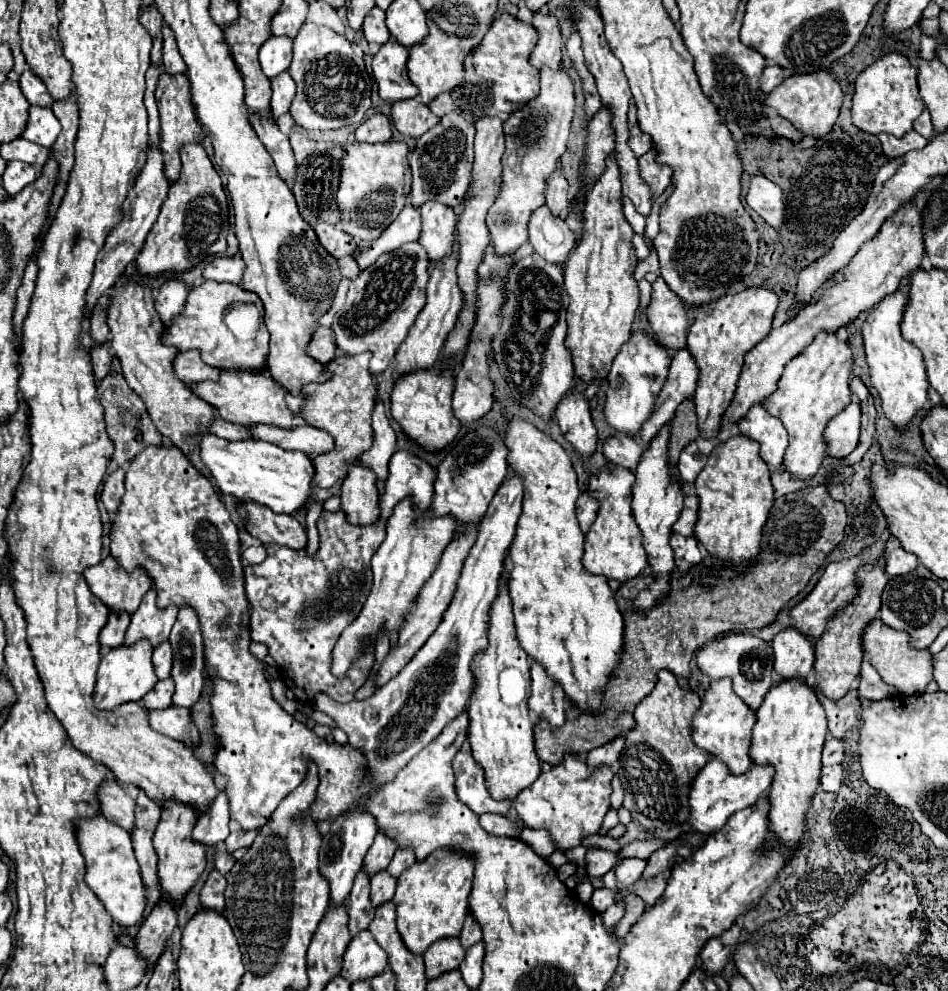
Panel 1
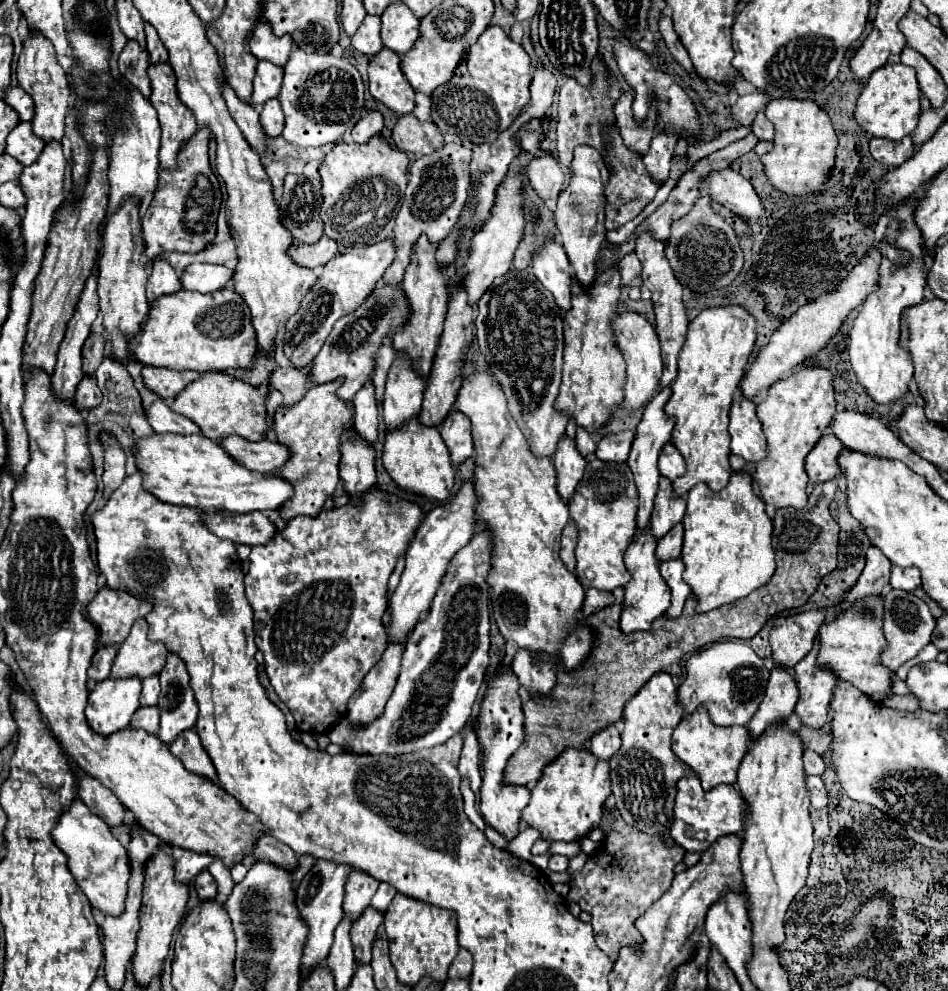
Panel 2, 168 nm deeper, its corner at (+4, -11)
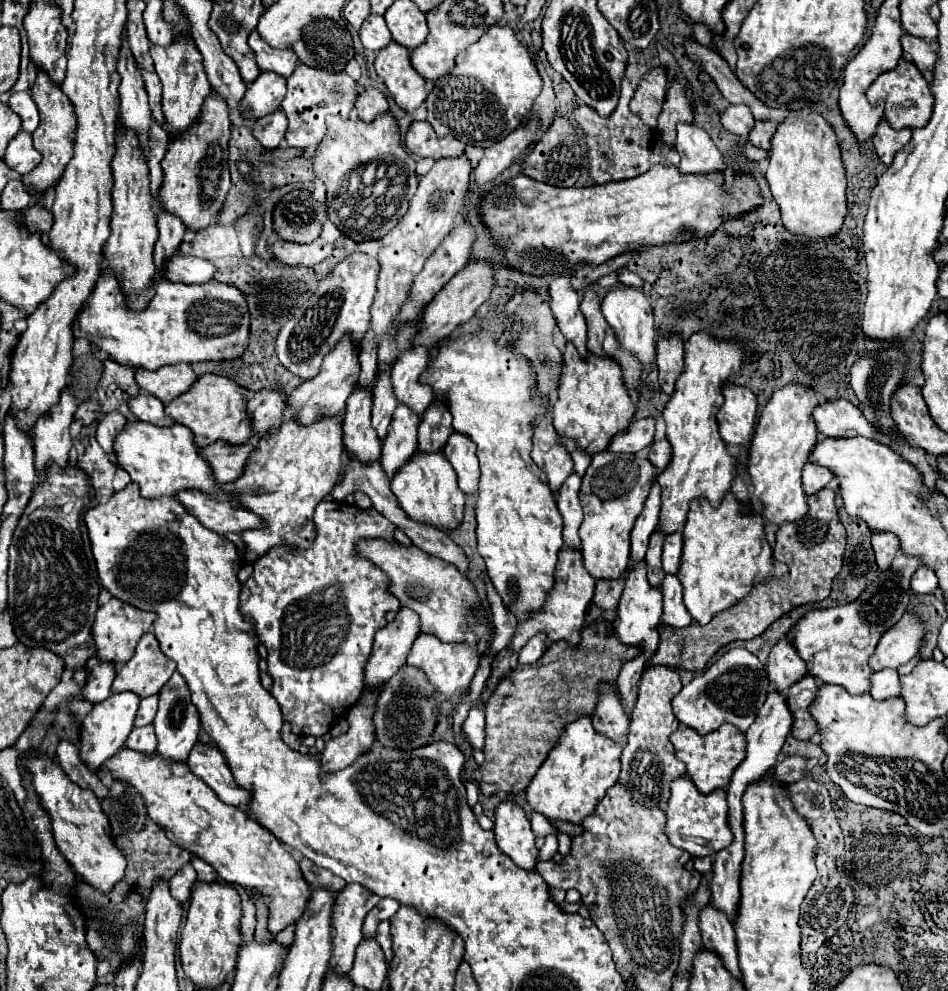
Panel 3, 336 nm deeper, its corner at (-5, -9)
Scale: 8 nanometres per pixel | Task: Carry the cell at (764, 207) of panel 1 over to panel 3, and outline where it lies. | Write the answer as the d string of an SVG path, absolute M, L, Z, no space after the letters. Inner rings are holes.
M693 124L677 126L675 148L681 156L679 170L683 174L723 174L727 170L727 164L709 134Z

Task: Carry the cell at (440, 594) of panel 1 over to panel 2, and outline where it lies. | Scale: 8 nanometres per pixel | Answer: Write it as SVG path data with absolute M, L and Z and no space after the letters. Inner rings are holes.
M388 644L380 662L364 676L356 694L352 694L346 712L348 722L354 722L354 726L366 726L380 718L396 686L402 652L404 644Z

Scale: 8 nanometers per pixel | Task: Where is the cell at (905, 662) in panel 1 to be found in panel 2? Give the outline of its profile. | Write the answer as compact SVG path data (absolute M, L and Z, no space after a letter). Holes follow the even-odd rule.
M876 594L856 600L846 610L842 610L832 622L822 622L818 630L820 650L816 656L816 666L830 670L838 680L850 682L868 696L876 692L888 692L894 672L884 670L884 666L880 666L880 648L884 648L882 616L884 594Z

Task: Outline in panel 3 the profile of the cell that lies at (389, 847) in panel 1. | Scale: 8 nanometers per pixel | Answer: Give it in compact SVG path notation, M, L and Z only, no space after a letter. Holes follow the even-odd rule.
M345 884L333 910L333 958L329 968L335 968L339 974L351 970L355 948L363 940L361 928L365 916L379 900L379 896L373 896L361 884Z

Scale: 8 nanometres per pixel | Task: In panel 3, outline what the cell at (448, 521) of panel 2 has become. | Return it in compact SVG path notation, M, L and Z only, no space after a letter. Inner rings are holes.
M399 608L397 618L375 636L369 664L365 666L365 686L387 682L405 662L413 640L419 636L419 616L409 608Z

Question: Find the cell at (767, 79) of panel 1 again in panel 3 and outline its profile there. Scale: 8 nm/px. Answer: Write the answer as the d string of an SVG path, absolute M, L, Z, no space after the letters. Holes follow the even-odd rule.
M737 104L737 106L729 106L729 108L723 112L721 124L723 124L729 132L733 132L733 134L737 134L737 136L741 136L741 138L747 138L749 132L753 130L753 126L755 126L755 120L753 120L753 114L751 114L749 106Z

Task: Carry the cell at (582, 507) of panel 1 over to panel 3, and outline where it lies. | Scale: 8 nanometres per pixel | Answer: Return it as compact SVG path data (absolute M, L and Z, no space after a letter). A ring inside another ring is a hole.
M563 546L559 552L559 562L557 562L557 570L555 570L555 588L549 592L549 598L543 606L543 614L537 612L529 620L521 620L517 624L517 632L511 642L513 652L519 652L519 648L537 632L545 632L551 642L567 640L571 644L577 644L579 630L585 622L583 620L585 610L593 600L593 588L595 588L595 578L589 576L589 572L585 572L581 552L575 548L569 548L569 546Z

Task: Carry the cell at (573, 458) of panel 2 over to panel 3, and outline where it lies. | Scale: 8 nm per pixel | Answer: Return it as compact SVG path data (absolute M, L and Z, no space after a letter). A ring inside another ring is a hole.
M571 472L565 480L565 484L559 488L557 494L557 508L563 516L565 528L563 528L563 536L565 536L565 544L573 546L573 548L581 548L581 540L579 540L579 526L583 520L583 512L579 506L579 486L581 486L581 476L577 472Z

